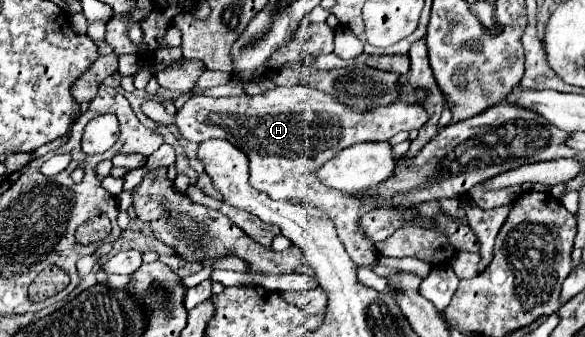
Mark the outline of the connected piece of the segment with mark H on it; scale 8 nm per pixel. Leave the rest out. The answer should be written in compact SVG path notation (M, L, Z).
M292 85L274 87L256 97L190 97L176 111L174 129L186 141L200 143L216 137L242 149L250 159L252 187L266 191L272 199L296 199L320 207L320 211L326 211L326 215L336 223L338 235L352 261L370 265L376 257L376 245L360 229L360 199L352 193L324 187L320 177L316 177L316 169L354 143L388 141L398 131L420 129L426 121L428 115L424 107L418 105L394 101L368 111L356 111L356 107L348 107L316 87Z

